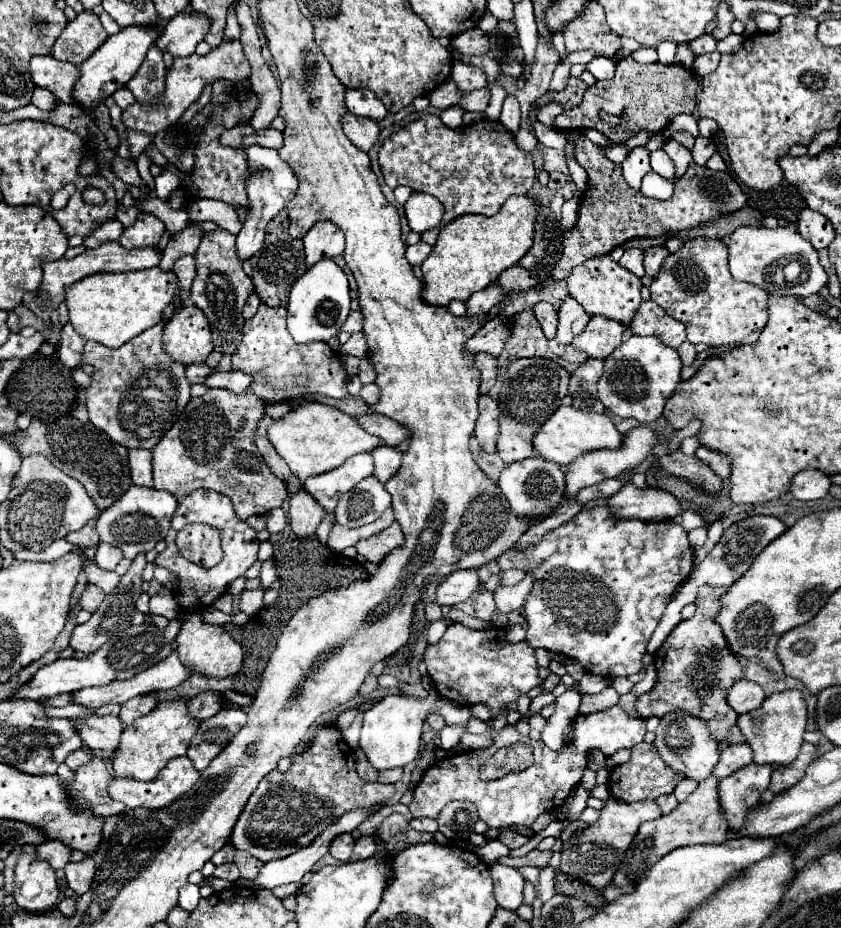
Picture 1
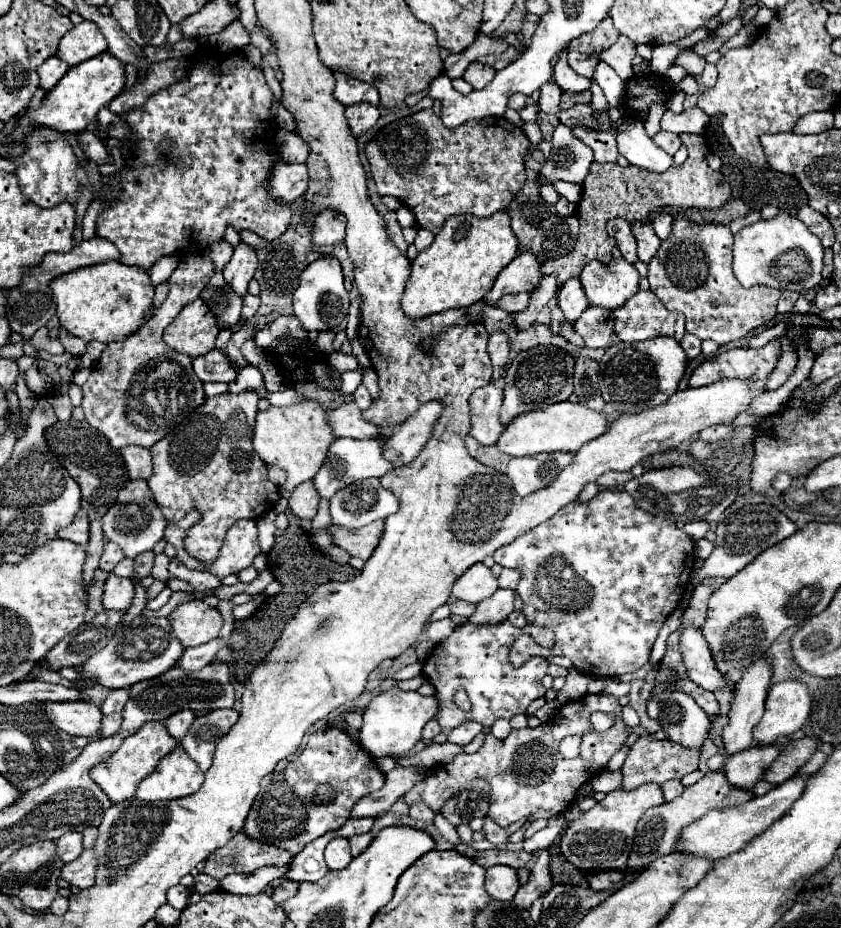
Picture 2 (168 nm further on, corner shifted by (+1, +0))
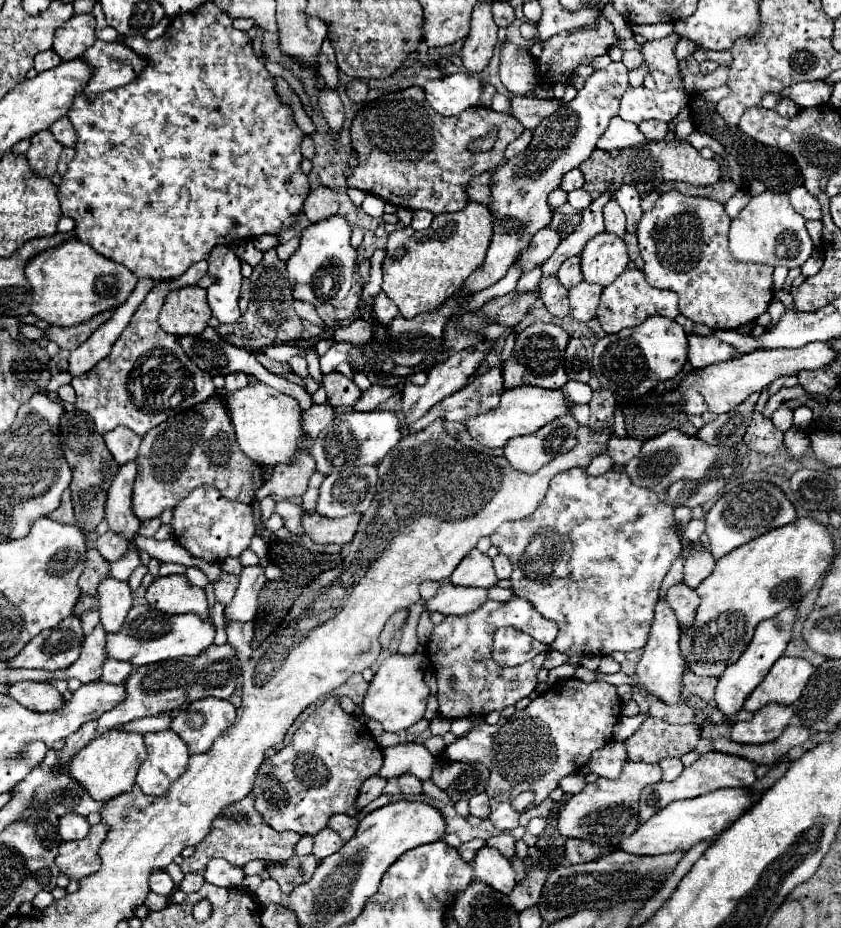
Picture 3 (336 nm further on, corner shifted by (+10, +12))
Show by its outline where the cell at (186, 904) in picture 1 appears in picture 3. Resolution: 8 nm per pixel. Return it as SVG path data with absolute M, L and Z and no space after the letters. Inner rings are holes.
M154 871L152 877L150 877L150 889L154 893L160 893L160 895L172 895L172 891L176 889L174 881L170 879L170 875L166 871Z

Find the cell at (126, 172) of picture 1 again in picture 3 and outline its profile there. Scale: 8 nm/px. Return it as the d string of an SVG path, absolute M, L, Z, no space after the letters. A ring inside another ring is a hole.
M66 117L58 119L56 123L50 125L50 131L52 131L52 135L54 135L62 145L66 145L66 147L74 147L74 143L76 143L76 135L74 135L74 125L70 123L70 119L66 119Z

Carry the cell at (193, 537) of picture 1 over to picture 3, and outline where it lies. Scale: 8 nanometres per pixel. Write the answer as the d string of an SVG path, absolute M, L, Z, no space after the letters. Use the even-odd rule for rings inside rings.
M222 395L182 411L176 417L154 427L142 437L138 477L134 483L134 513L138 519L158 517L162 511L176 507L190 491L202 485L216 487L226 499L252 503L256 491L264 483L264 471L240 447L230 423L228 407Z

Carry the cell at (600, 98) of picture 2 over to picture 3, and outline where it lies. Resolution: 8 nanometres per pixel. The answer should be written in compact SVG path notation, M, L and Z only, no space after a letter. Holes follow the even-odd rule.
M622 61L610 63L606 69L592 73L570 103L540 121L528 149L496 169L492 175L492 203L488 205L494 215L494 237L484 263L466 279L460 291L472 295L502 279L514 259L528 247L534 233L550 223L552 207L546 201L548 193L558 189L564 173L590 157L610 119L618 115L620 97L628 87L628 69Z

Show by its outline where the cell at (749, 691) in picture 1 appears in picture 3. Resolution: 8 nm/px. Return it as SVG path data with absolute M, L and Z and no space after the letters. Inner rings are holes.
M680 583L680 585L676 585L668 591L666 601L676 615L678 623L680 623L680 629L686 631L686 627L690 627L690 623L694 623L694 611L700 603L700 597L696 595L696 591L686 587L684 583Z

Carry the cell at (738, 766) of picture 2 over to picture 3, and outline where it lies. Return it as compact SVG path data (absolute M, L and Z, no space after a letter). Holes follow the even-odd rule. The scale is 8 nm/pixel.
M770 703L770 707L762 707L756 711L750 721L732 725L732 741L742 745L760 745L774 741L792 717L792 707Z

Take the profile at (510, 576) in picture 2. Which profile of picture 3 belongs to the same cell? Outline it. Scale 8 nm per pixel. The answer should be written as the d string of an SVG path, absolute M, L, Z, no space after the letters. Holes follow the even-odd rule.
M496 555L494 557L494 569L496 569L496 575L498 579L510 579L510 573L512 573L512 563L508 561L506 555Z

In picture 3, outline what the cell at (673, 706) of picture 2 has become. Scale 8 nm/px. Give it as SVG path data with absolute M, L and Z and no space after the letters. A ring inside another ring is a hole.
M658 601L656 603L656 615L652 621L652 629L650 629L650 637L648 643L644 647L642 659L636 665L636 681L654 697L658 697L660 701L664 701L666 705L676 705L682 697L682 677L688 671L686 661L682 659L682 651L680 651L680 627L678 621L672 613L672 609L668 607L666 601Z

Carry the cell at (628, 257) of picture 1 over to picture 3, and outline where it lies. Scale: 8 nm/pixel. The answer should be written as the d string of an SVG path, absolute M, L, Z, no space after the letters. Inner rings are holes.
M610 199L610 203L606 203L606 207L604 207L604 223L606 223L606 233L618 235L618 237L626 235L624 211L618 207L616 199Z

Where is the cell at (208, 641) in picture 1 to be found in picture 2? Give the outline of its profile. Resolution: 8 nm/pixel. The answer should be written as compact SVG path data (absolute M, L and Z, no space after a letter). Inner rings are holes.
M203 599L179 603L171 611L169 621L185 647L197 647L219 637L223 625L221 613L215 607L209 607Z

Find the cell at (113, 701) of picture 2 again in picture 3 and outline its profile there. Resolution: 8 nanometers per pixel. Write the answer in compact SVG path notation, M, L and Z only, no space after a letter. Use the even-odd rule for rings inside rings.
M108 659L108 661L104 663L104 667L102 667L102 677L100 677L98 681L118 685L118 683L124 683L124 681L126 681L126 677L130 675L130 671L132 671L130 663L116 661L116 659Z

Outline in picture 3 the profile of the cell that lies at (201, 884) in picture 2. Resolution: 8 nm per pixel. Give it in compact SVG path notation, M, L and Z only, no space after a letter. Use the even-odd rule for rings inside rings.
M190 873L182 879L178 889L182 889L184 893L192 893L192 891L198 891L202 885L204 885L204 877L200 873Z

